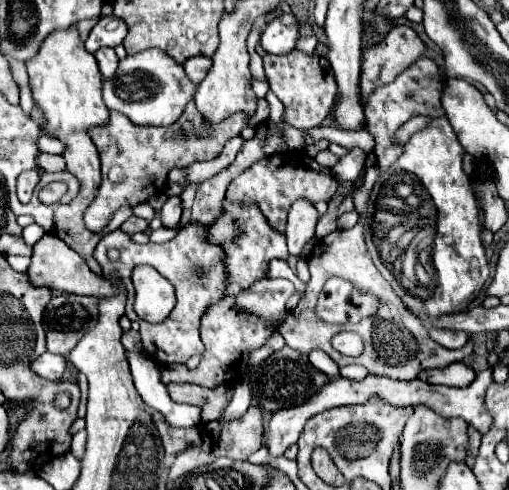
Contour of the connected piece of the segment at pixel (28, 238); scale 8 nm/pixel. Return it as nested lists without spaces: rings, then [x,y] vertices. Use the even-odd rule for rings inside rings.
[[[33,223],[33,225],[29,225],[29,227],[23,229],[23,239],[25,239],[25,243],[27,243],[29,247],[33,247],[43,235],[45,235],[45,229],[39,227],[37,223]]]

